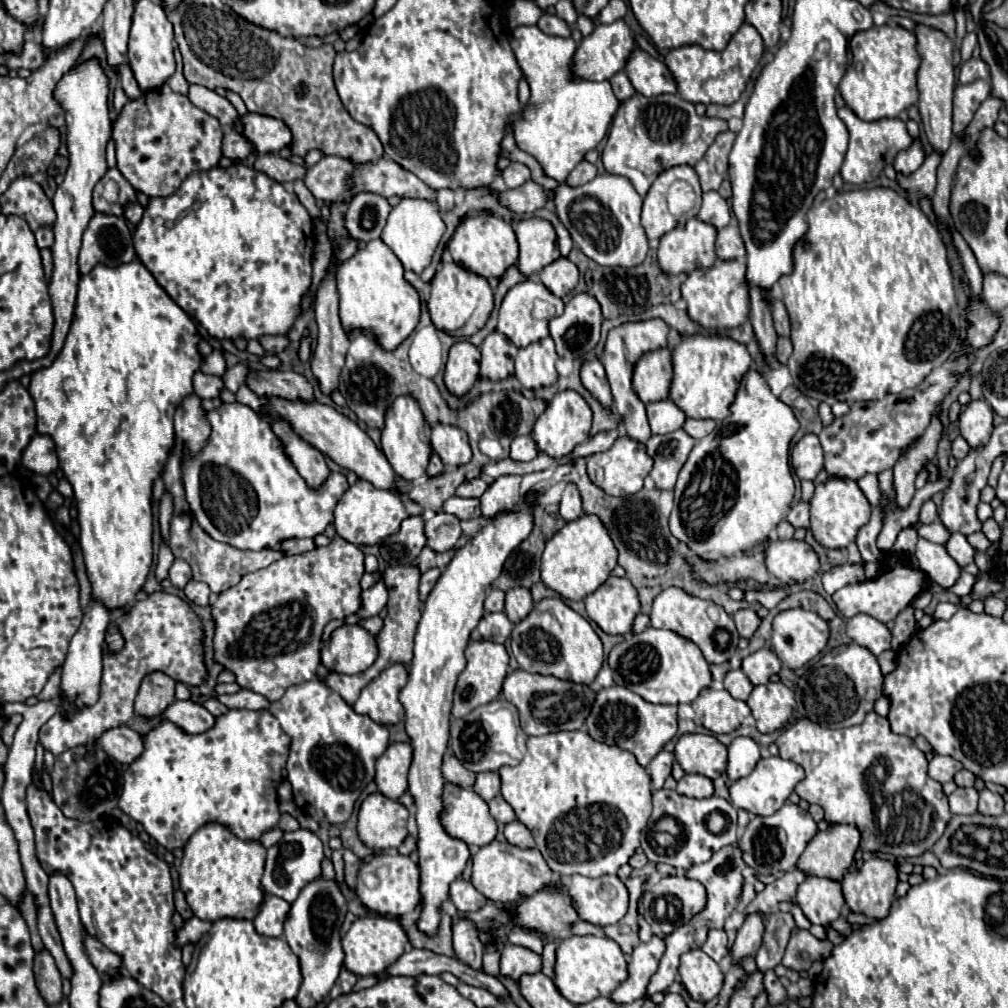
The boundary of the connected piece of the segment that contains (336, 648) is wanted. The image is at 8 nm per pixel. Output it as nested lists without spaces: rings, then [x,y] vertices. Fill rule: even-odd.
[[[343,624],[321,648],[321,662],[327,670],[359,674],[377,658],[377,642],[363,626]]]

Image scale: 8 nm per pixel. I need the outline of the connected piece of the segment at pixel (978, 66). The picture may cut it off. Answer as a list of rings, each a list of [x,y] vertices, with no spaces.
[[[971,58],[967,62],[961,64],[959,68],[959,76],[957,80],[961,84],[969,84],[973,80],[989,80],[989,70],[987,70],[987,64],[981,60],[981,58]]]

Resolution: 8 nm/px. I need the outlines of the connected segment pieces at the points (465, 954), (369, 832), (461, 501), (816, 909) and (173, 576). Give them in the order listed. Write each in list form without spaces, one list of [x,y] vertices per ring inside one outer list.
[[[461,920],[453,926],[453,952],[455,952],[455,960],[481,972],[483,944],[477,938],[475,922]]]
[[[375,792],[369,794],[359,808],[357,832],[361,842],[371,850],[399,848],[407,838],[409,812],[399,802]]]
[[[451,496],[445,504],[443,504],[443,512],[457,516],[459,520],[469,520],[475,516],[481,516],[479,510],[479,500],[477,498],[459,498],[459,496]]]
[[[807,876],[797,888],[797,906],[811,924],[829,924],[839,918],[845,904],[841,884],[827,878]]]
[[[177,558],[169,570],[169,580],[175,588],[185,588],[185,584],[191,580],[191,568],[187,566],[187,562],[183,562],[181,558]]]

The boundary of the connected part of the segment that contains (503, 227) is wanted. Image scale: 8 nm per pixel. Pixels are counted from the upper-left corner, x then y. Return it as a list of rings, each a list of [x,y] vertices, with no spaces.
[[[477,216],[477,218],[469,218],[463,220],[451,242],[449,242],[449,252],[453,256],[453,262],[463,266],[469,272],[475,272],[483,278],[499,278],[509,266],[513,266],[517,262],[517,238],[515,232],[511,230],[511,226],[507,222],[503,222],[497,216]]]

